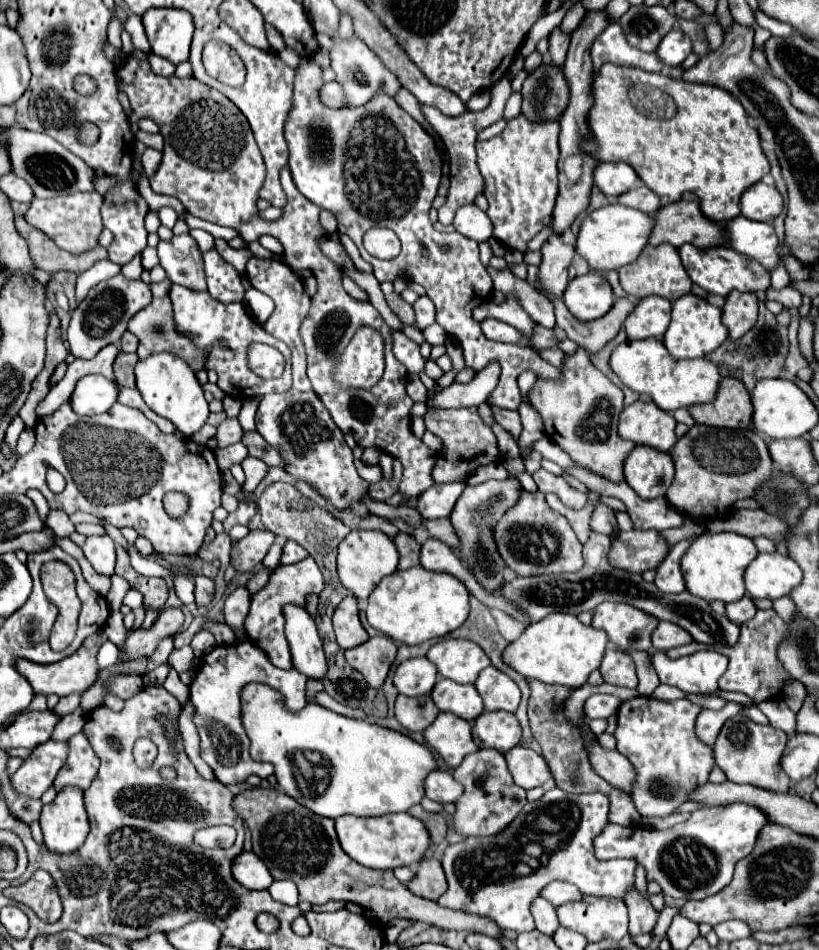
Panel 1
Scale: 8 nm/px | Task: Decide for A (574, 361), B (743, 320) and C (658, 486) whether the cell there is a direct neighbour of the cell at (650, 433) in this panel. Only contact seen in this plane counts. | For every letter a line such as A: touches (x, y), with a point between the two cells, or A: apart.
A: touches (618, 430)
B: apart
C: touches (652, 447)

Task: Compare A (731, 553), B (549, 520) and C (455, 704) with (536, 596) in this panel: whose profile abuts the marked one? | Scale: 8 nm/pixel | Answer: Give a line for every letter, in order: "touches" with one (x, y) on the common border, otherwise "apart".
A: touches (697, 595)
B: touches (558, 573)
C: apart

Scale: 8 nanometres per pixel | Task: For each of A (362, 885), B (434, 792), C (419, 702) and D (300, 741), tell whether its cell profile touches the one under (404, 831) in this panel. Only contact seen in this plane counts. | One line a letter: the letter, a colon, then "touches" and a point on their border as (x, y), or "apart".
A: touches (350, 856)
B: apart
C: apart
D: touches (370, 816)

